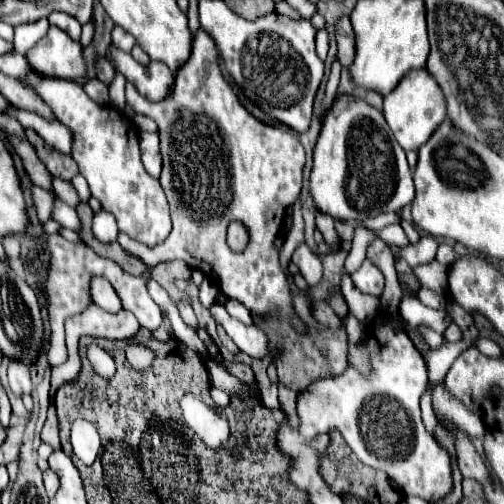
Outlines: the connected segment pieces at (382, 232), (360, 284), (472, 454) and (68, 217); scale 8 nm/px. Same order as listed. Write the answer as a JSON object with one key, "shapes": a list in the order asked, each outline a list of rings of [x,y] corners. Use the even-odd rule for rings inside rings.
{"shapes":[[[[399,223],[387,225],[387,227],[379,229],[379,231],[375,231],[375,235],[377,235],[379,239],[383,239],[385,243],[391,243],[391,245],[399,245],[399,247],[409,245],[409,241],[407,241],[407,237],[405,237],[405,233],[403,233],[403,229],[401,229]]],[[[365,259],[363,265],[355,273],[351,273],[351,279],[359,291],[373,295],[373,297],[381,297],[385,279],[383,279],[383,273],[379,271],[379,267],[375,267],[369,259]]],[[[457,431],[453,433],[455,439],[457,439],[457,461],[459,461],[459,469],[463,473],[463,477],[467,479],[475,479],[479,481],[481,485],[487,485],[491,483],[491,473],[489,469],[485,467],[483,459],[477,455],[477,451],[473,449],[469,437],[463,433],[463,431]]],[[[55,199],[53,201],[53,211],[51,211],[51,219],[57,221],[61,227],[69,227],[73,231],[77,231],[77,211],[73,207],[69,207],[67,203]]]]}

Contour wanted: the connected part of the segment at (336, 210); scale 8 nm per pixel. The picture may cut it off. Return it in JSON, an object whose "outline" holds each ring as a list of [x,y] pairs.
{"outline":[[[339,95],[335,103],[331,105],[321,135],[315,145],[313,153],[313,171],[311,171],[311,195],[315,201],[315,207],[323,213],[329,213],[333,219],[349,221],[355,217],[345,215],[361,215],[363,219],[377,217],[381,213],[397,213],[405,205],[413,201],[413,177],[411,169],[405,159],[405,151],[393,137],[393,131],[389,129],[383,113],[375,109],[373,105],[365,103],[363,99],[355,99],[351,95]]]}

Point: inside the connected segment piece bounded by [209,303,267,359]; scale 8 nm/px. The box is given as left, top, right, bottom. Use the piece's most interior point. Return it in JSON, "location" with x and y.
{"location":[250,340]}

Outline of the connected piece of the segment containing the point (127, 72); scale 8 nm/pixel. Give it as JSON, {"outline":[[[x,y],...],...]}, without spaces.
{"outline":[[[109,45],[105,57],[113,63],[113,67],[129,79],[137,91],[151,99],[151,101],[161,101],[168,94],[170,86],[173,84],[173,74],[166,65],[161,65],[157,61],[151,61],[147,67],[139,65],[129,53]]]}

